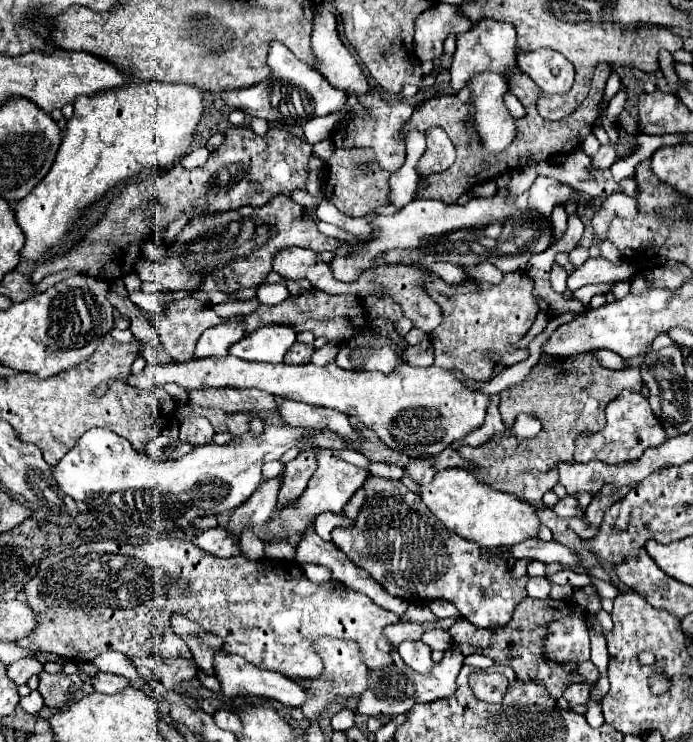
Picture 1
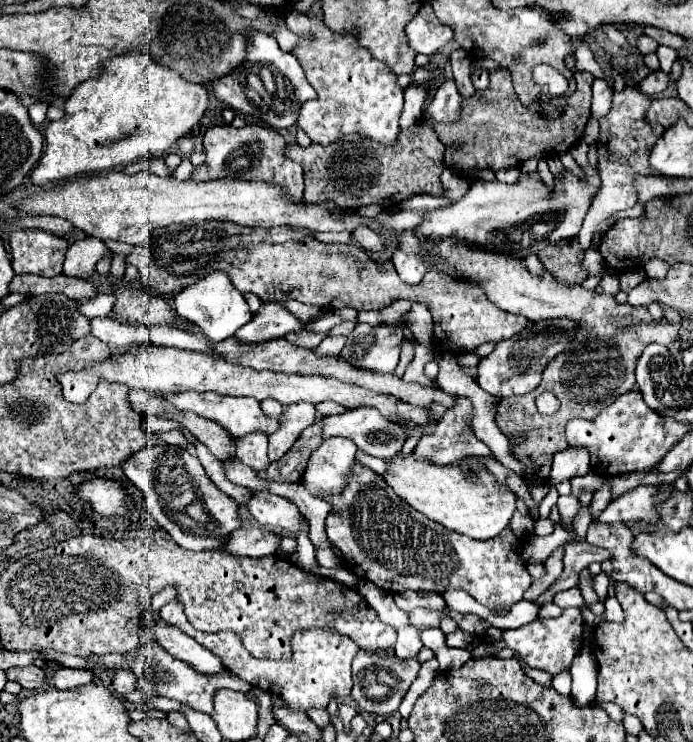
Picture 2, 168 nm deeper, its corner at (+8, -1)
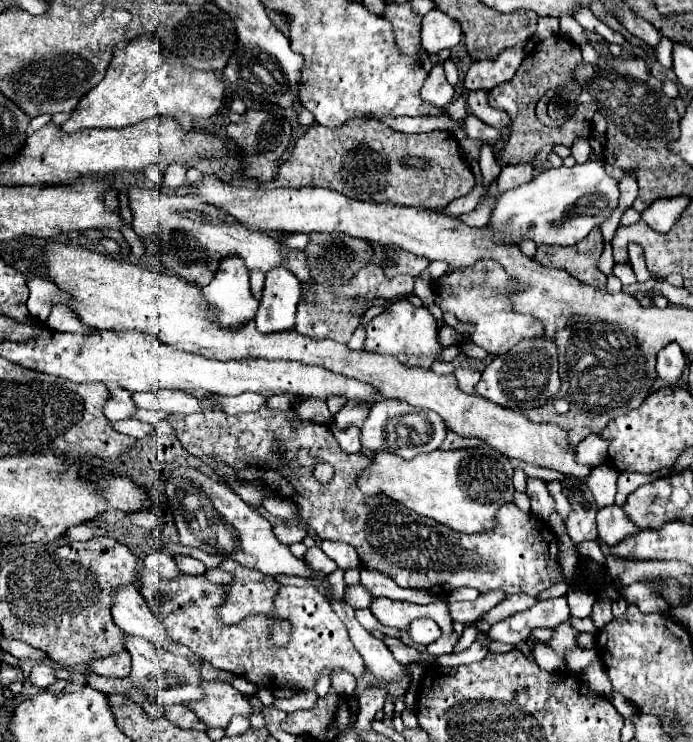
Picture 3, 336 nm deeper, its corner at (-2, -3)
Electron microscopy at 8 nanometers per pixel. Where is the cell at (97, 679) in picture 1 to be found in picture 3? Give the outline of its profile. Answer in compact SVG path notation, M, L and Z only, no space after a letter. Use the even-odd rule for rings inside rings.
M36 663L30 671L30 683L36 685L36 687L48 687L50 683L54 683L56 677L54 677L54 669L50 665L44 665L44 663Z

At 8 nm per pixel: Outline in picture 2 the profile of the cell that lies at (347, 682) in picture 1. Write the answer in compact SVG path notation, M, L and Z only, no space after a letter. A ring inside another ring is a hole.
M178 601L166 603L160 609L160 617L168 625L180 627L190 637L194 637L200 645L204 645L206 649L216 653L224 661L228 671L232 671L240 679L244 679L250 685L256 685L268 693L280 695L286 701L288 709L294 713L308 713L310 709L326 709L326 705L332 697L346 699L350 695L350 689L352 689L350 663L360 649L352 639L338 635L330 629L306 629L306 631L294 633L294 637L292 637L294 655L290 661L262 661L262 659L250 657L250 653L246 653L246 649L242 647L240 637L234 637L234 633L230 633L230 631L204 633L204 631L194 629L188 623L188 619L182 611L182 605L178 605Z

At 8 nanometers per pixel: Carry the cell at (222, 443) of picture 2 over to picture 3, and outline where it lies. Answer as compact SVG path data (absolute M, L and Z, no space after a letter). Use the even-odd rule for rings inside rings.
M134 411L132 413L132 419L138 419L138 421L144 421L144 423L158 423L160 419L166 419L166 413L160 413L160 411Z

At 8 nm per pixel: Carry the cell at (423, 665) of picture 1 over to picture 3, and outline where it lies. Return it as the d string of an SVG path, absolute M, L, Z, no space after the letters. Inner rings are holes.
M416 619L412 625L410 625L410 639L412 639L412 643L414 645L422 645L422 647L426 647L426 645L430 645L432 641L436 641L440 635L442 635L442 631L440 631L440 627L436 625L436 621L432 621L432 619Z

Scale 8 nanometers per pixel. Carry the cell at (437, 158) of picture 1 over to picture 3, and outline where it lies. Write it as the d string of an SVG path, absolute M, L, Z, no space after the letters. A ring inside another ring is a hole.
M368 117L350 119L344 125L330 129L314 125L298 139L290 159L282 163L272 181L260 183L260 189L272 191L278 187L328 187L352 199L372 203L396 203L422 209L446 209L458 197L464 197L474 187L474 175L462 157L462 149L450 131L430 131L418 135L396 133L384 123ZM404 157L428 159L426 171L410 171L402 167Z

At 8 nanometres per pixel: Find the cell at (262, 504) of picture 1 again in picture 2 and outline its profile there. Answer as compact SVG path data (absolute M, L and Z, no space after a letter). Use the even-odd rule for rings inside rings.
M314 425L306 427L298 437L298 441L292 445L292 449L282 459L268 465L266 479L276 483L284 483L284 481L300 483L306 469L306 461L318 445L322 445L322 437L318 437L318 429L314 429Z

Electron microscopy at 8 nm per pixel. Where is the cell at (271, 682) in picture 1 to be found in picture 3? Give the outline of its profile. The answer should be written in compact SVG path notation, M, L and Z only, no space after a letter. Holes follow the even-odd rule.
M124 585L116 589L112 603L112 621L122 631L148 639L156 645L172 643L160 621L154 619L152 611L148 611L148 605L144 603L136 585L134 587Z

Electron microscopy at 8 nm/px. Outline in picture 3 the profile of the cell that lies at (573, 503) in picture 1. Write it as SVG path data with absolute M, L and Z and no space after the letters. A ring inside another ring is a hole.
M672 467L670 469L662 469L662 471L656 471L656 473L650 473L650 475L642 475L642 473L628 473L628 471L624 471L624 473L620 473L620 477L618 477L618 493L616 493L616 505L624 505L624 499L632 493L632 491L636 491L638 487L642 487L642 485L646 485L646 483L652 483L652 481L656 481L656 479L660 479L660 477L666 477L666 475L670 475L672 473Z

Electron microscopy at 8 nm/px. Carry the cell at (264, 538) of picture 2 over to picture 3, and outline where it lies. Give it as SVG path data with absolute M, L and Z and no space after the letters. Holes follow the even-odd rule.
M282 523L282 525L276 525L274 527L274 535L284 545L292 545L292 543L302 541L308 535L308 529L306 527L300 527L300 525L294 525L294 523Z

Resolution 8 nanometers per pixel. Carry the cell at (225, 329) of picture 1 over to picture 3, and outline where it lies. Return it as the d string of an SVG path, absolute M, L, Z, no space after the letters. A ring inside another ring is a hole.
M238 255L222 259L212 283L202 287L202 291L214 307L212 315L216 315L218 323L226 329L238 329L256 315L258 301L250 293L248 269Z

